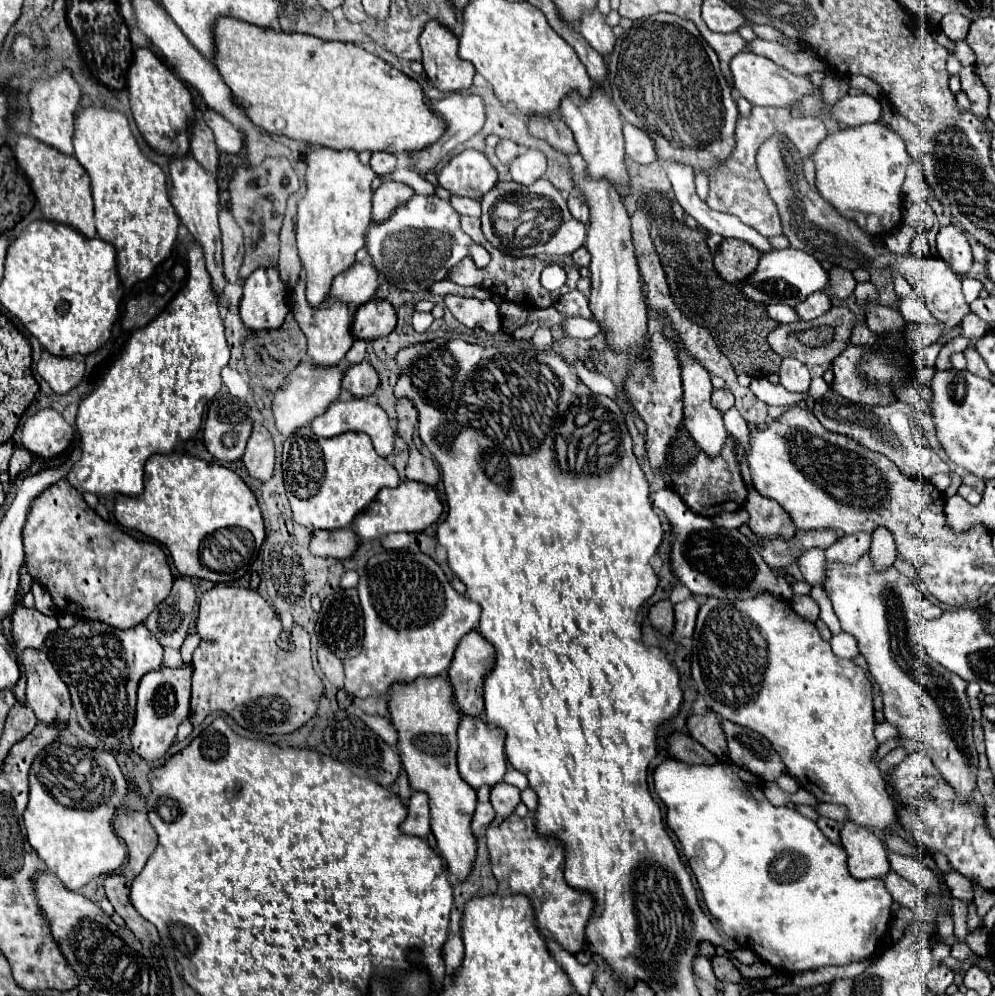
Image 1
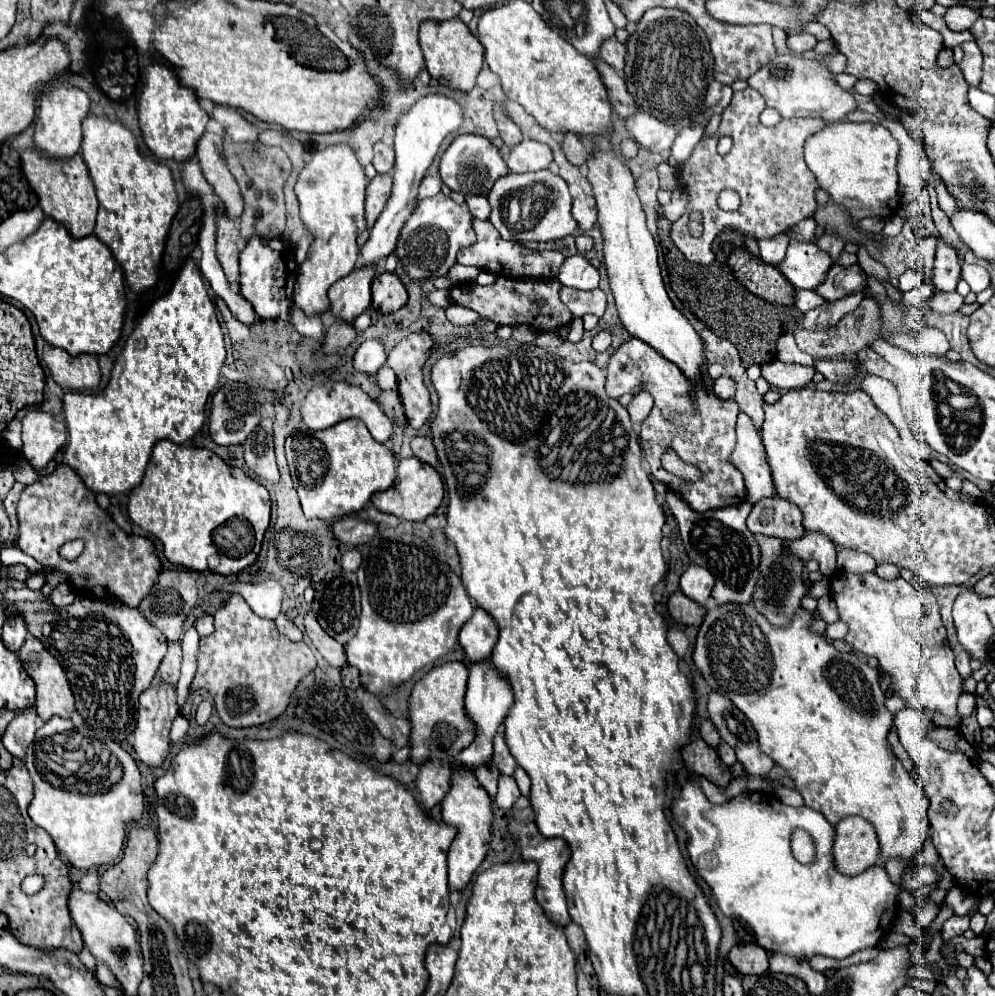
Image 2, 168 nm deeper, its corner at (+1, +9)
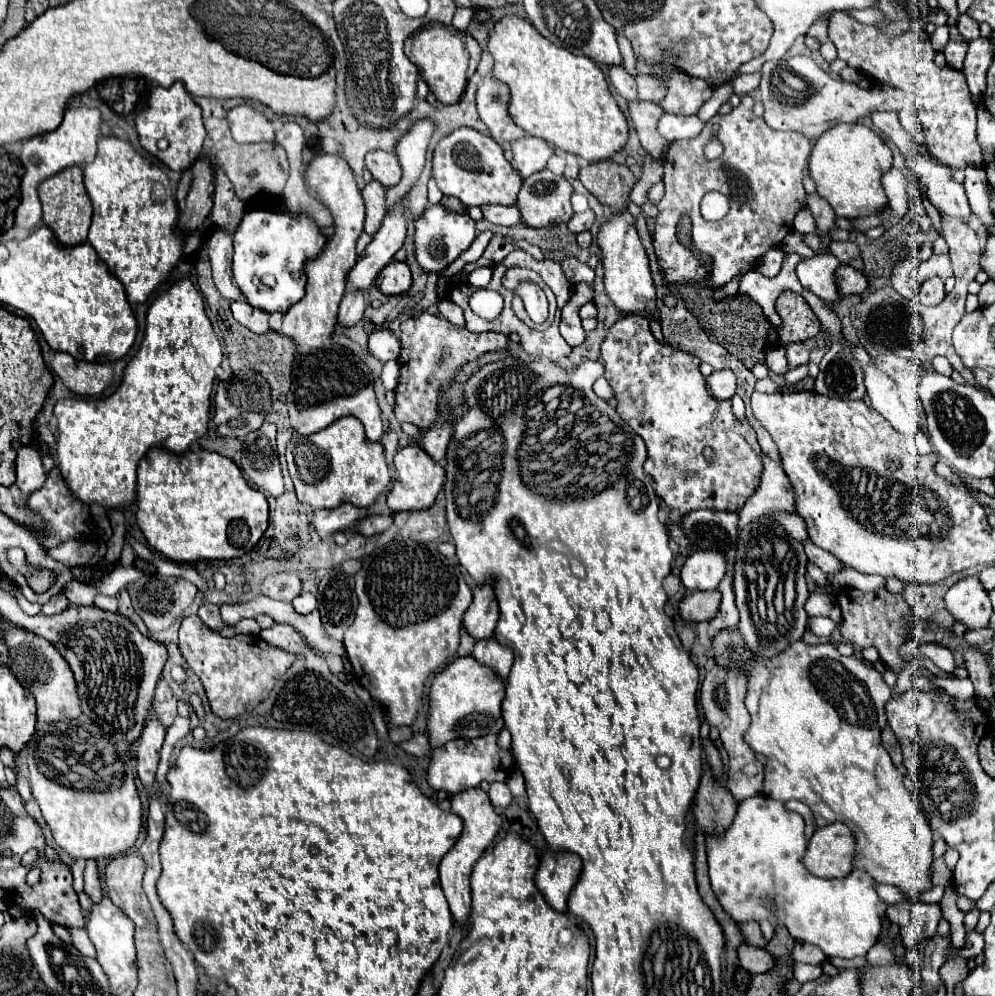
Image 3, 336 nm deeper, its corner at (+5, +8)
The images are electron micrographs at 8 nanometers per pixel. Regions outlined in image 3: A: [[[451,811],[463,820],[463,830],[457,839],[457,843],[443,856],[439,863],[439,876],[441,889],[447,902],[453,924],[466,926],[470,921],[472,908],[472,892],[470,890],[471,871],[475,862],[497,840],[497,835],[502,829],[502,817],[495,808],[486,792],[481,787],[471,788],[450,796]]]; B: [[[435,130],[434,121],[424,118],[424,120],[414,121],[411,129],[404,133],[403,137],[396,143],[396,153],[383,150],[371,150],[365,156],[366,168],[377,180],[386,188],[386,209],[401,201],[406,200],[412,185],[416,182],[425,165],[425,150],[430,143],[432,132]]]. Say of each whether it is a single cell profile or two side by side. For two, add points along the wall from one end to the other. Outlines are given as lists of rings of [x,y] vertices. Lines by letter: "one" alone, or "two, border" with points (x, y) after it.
A: one
B: two, border (396, 153), (401, 169), (401, 177), (395, 185), (386, 188)

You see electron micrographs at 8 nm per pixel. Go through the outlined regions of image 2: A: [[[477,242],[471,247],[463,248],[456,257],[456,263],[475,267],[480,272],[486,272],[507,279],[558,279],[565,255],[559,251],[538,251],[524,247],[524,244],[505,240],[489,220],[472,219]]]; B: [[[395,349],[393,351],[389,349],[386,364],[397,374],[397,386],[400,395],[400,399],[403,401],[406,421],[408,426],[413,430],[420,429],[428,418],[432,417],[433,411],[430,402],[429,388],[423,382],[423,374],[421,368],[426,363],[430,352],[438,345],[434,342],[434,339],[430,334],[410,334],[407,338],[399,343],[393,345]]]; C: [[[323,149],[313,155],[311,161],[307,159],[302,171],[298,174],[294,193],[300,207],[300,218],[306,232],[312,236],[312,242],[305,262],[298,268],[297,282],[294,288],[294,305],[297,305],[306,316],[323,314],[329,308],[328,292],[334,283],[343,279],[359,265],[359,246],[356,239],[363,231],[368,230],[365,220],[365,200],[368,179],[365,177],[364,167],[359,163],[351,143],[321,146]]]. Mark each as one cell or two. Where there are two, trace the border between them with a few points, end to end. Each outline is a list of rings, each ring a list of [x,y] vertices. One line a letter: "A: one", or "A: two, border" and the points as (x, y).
A: one
B: one
C: one

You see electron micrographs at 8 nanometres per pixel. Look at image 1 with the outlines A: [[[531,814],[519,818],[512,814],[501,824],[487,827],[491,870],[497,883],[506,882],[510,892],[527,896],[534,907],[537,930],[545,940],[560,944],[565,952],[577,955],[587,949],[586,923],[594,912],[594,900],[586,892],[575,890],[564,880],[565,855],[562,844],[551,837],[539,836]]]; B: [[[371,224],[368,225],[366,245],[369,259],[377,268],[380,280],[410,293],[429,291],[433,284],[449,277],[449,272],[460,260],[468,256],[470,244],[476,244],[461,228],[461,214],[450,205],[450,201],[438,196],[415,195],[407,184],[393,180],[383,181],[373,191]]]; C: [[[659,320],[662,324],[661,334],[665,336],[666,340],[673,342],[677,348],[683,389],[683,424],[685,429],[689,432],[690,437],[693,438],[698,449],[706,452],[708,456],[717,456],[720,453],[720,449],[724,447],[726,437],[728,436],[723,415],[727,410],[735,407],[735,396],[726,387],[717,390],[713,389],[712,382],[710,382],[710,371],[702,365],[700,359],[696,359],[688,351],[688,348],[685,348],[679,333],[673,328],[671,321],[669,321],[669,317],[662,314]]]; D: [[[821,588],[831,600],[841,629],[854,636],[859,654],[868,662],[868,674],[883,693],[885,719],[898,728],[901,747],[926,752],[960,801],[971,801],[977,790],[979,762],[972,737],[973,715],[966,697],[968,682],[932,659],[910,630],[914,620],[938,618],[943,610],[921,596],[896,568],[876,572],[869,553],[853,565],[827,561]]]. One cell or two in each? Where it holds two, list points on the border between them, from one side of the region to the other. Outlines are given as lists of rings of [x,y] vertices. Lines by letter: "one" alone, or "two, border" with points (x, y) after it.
A: one
B: two, border (415, 195), (405, 203), (402, 203), (383, 222), (371, 223)
C: two, border (713, 389), (710, 394), (710, 403), (722, 415)
D: one

